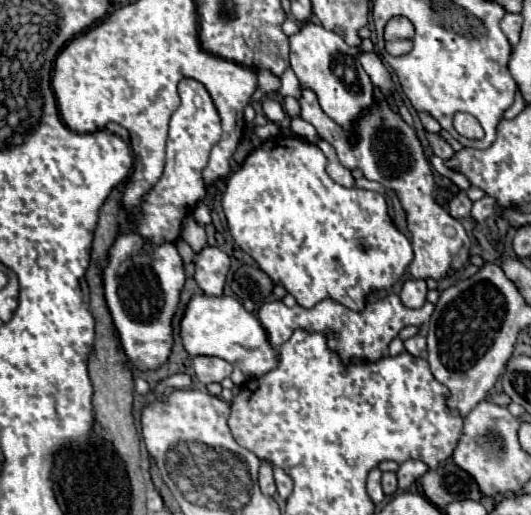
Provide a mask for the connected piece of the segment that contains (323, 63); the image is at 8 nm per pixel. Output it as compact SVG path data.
M309 21L301 27L299 33L291 35L289 41L291 41L291 69L299 79L299 87L311 89L317 95L321 109L337 125L351 133L355 129L355 121L363 117L363 113L371 109L371 105L375 103L375 87L357 59L359 51L373 49L371 39L363 39L361 47L355 49L349 47L337 33L327 31L321 25Z

